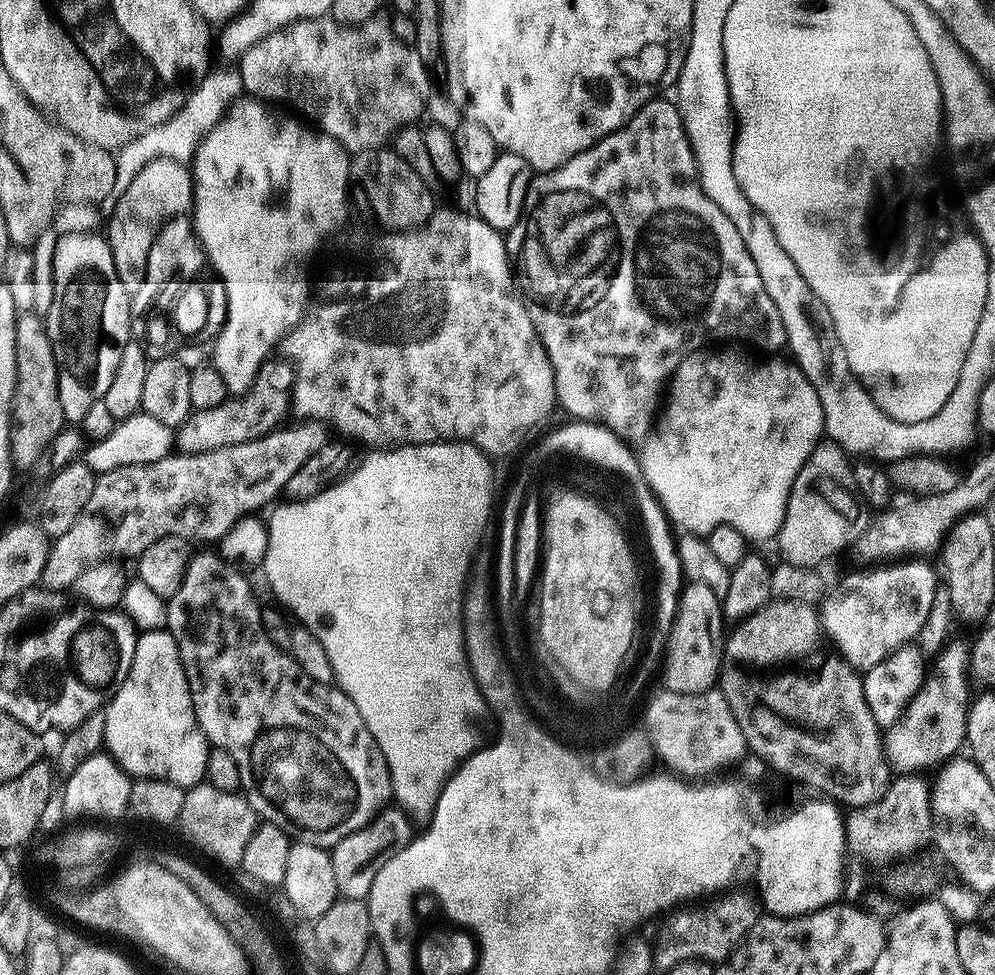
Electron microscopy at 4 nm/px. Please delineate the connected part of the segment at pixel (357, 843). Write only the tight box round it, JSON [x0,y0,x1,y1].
[330,807,414,900]

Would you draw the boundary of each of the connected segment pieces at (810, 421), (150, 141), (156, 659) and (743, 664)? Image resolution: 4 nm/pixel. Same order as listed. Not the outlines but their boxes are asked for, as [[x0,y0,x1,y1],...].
[[639,352,824,542],[98,67,244,217],[103,630,210,790],[719,601,838,680]]

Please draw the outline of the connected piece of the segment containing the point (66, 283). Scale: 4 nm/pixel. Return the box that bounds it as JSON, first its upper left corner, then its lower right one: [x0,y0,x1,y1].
[46,232,133,422]

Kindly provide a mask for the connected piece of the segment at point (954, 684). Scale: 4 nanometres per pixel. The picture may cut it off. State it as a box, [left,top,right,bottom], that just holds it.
[884,636,972,775]

